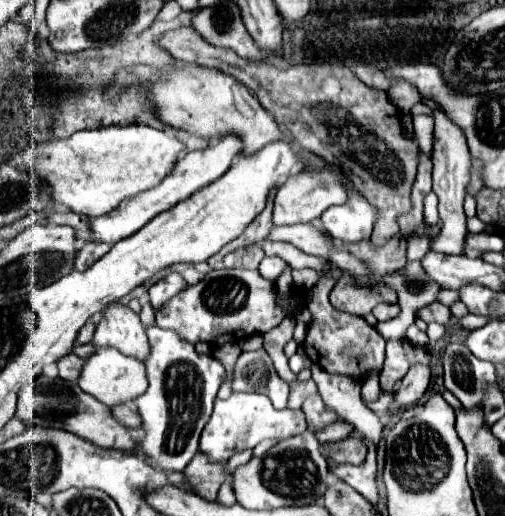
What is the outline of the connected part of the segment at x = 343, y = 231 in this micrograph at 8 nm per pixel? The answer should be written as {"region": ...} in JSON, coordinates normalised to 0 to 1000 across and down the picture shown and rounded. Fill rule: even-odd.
{"region":[[[683,341],[691,357],[691,388],[675,399],[655,399],[640,419],[640,442],[671,469],[711,469],[735,457],[743,407]]]}

